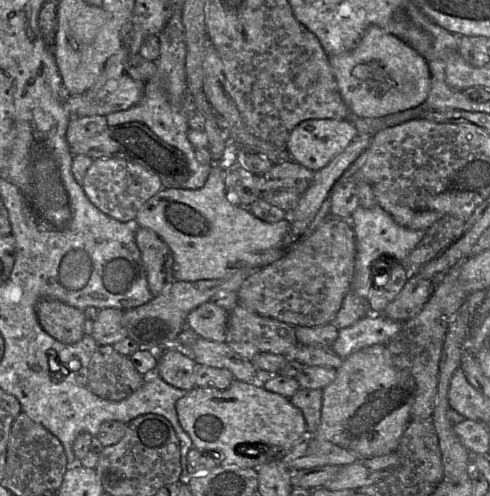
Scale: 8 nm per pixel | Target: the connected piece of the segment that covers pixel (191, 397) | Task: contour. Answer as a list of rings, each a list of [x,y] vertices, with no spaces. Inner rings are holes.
[[[234,380],[226,389],[214,387],[195,387],[176,403],[176,411],[182,428],[190,436],[193,447],[202,452],[218,452],[220,466],[239,466],[255,469],[274,459],[281,459],[307,435],[307,425],[302,411],[278,393],[271,392],[258,382]],[[264,445],[276,446],[281,451],[273,453],[256,452],[256,448],[264,450]]]

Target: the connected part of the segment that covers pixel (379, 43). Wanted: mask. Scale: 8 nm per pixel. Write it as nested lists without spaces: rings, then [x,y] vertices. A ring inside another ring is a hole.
[[[370,26],[354,49],[328,56],[328,60],[341,96],[352,116],[375,120],[414,108],[426,100],[431,88],[431,74],[427,61],[409,44],[379,26]]]

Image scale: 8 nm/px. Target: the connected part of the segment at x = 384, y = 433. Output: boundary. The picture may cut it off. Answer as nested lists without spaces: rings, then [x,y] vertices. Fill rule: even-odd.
[[[386,345],[361,349],[342,361],[335,380],[322,390],[321,422],[315,437],[353,451],[360,458],[396,451],[411,421],[416,390],[414,377],[392,364]]]

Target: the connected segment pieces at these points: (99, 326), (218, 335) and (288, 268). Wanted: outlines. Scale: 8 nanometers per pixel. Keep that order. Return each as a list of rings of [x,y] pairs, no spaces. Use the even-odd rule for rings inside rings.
[[[116,308],[100,309],[90,335],[98,344],[111,346],[128,337],[122,315],[123,311]]]
[[[208,301],[189,313],[187,326],[195,331],[199,337],[215,342],[224,342],[229,314],[230,312],[222,305]]]
[[[328,218],[312,234],[294,243],[281,259],[251,274],[236,293],[238,303],[257,314],[294,327],[331,324],[344,297],[352,289],[356,253],[356,238],[350,219]]]

